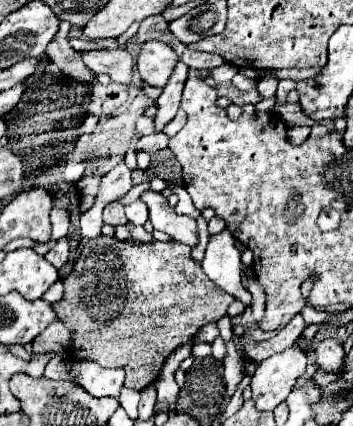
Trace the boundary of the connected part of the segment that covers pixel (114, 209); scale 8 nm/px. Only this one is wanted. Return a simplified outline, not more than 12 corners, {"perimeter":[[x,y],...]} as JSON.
{"perimeter":[[120,202],[104,208],[104,222],[110,226],[126,224]]}

